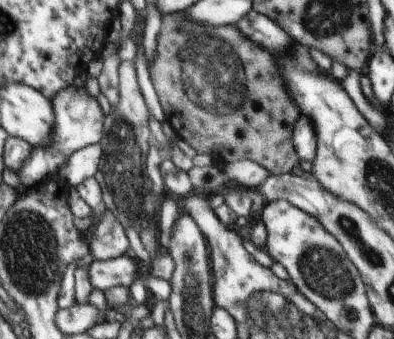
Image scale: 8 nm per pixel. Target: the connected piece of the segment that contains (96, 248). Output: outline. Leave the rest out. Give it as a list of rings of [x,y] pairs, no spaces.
[[[104,207],[89,241],[89,254],[97,261],[121,257],[129,249],[129,239],[117,217]]]

